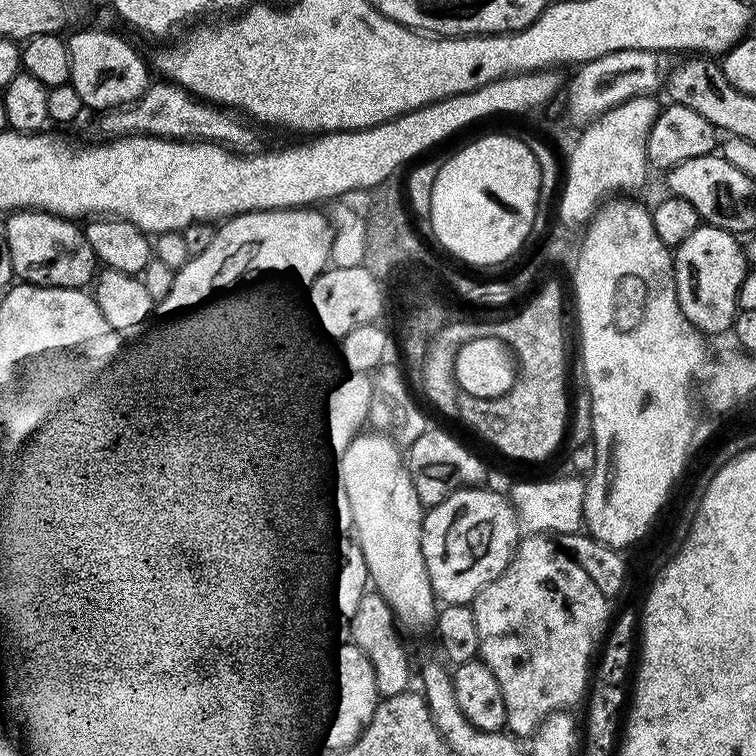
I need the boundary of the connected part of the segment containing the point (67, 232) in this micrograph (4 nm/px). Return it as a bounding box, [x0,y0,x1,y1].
[2,210,98,289]

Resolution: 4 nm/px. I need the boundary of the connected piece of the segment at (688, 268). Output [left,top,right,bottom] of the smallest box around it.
[672,222,750,334]

